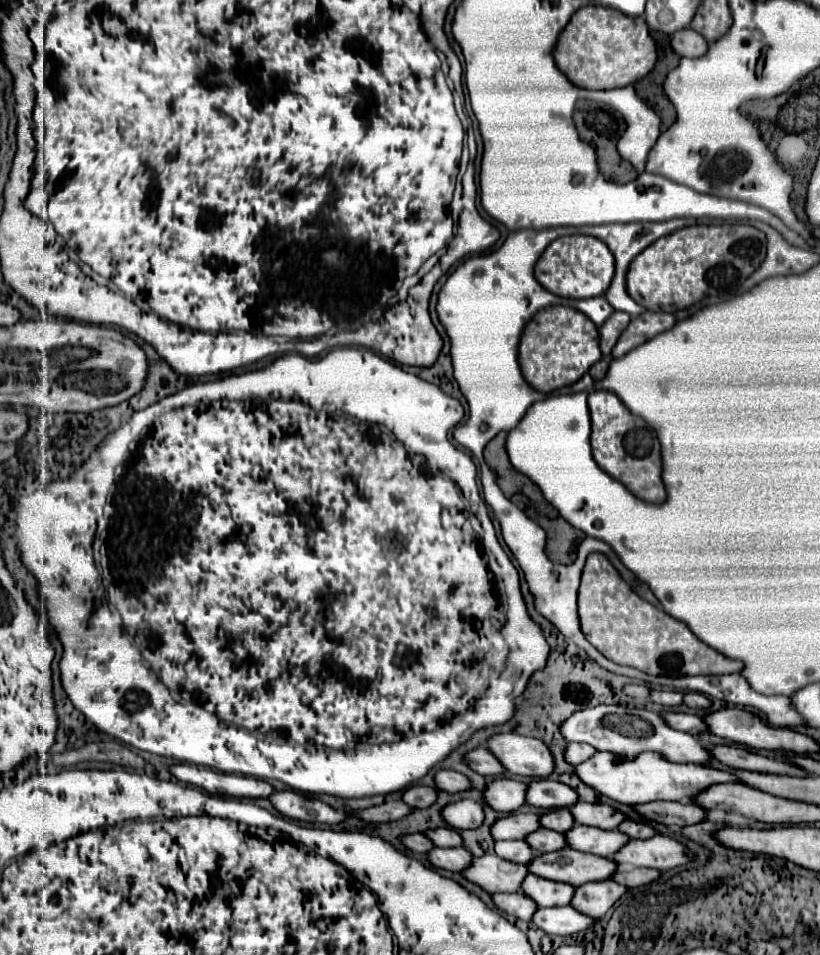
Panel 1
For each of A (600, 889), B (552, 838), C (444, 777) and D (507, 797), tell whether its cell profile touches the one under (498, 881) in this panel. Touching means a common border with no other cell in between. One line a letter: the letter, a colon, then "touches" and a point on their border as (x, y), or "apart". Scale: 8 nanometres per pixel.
A: apart
B: apart
C: apart
D: apart

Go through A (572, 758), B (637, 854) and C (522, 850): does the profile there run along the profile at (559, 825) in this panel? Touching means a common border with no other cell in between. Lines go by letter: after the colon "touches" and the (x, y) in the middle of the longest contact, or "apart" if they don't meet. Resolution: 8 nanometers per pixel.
A: apart
B: apart
C: apart

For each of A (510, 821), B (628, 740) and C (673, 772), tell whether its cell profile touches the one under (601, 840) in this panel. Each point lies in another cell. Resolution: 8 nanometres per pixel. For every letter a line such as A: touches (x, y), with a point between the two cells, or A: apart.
A: apart
B: apart
C: apart

